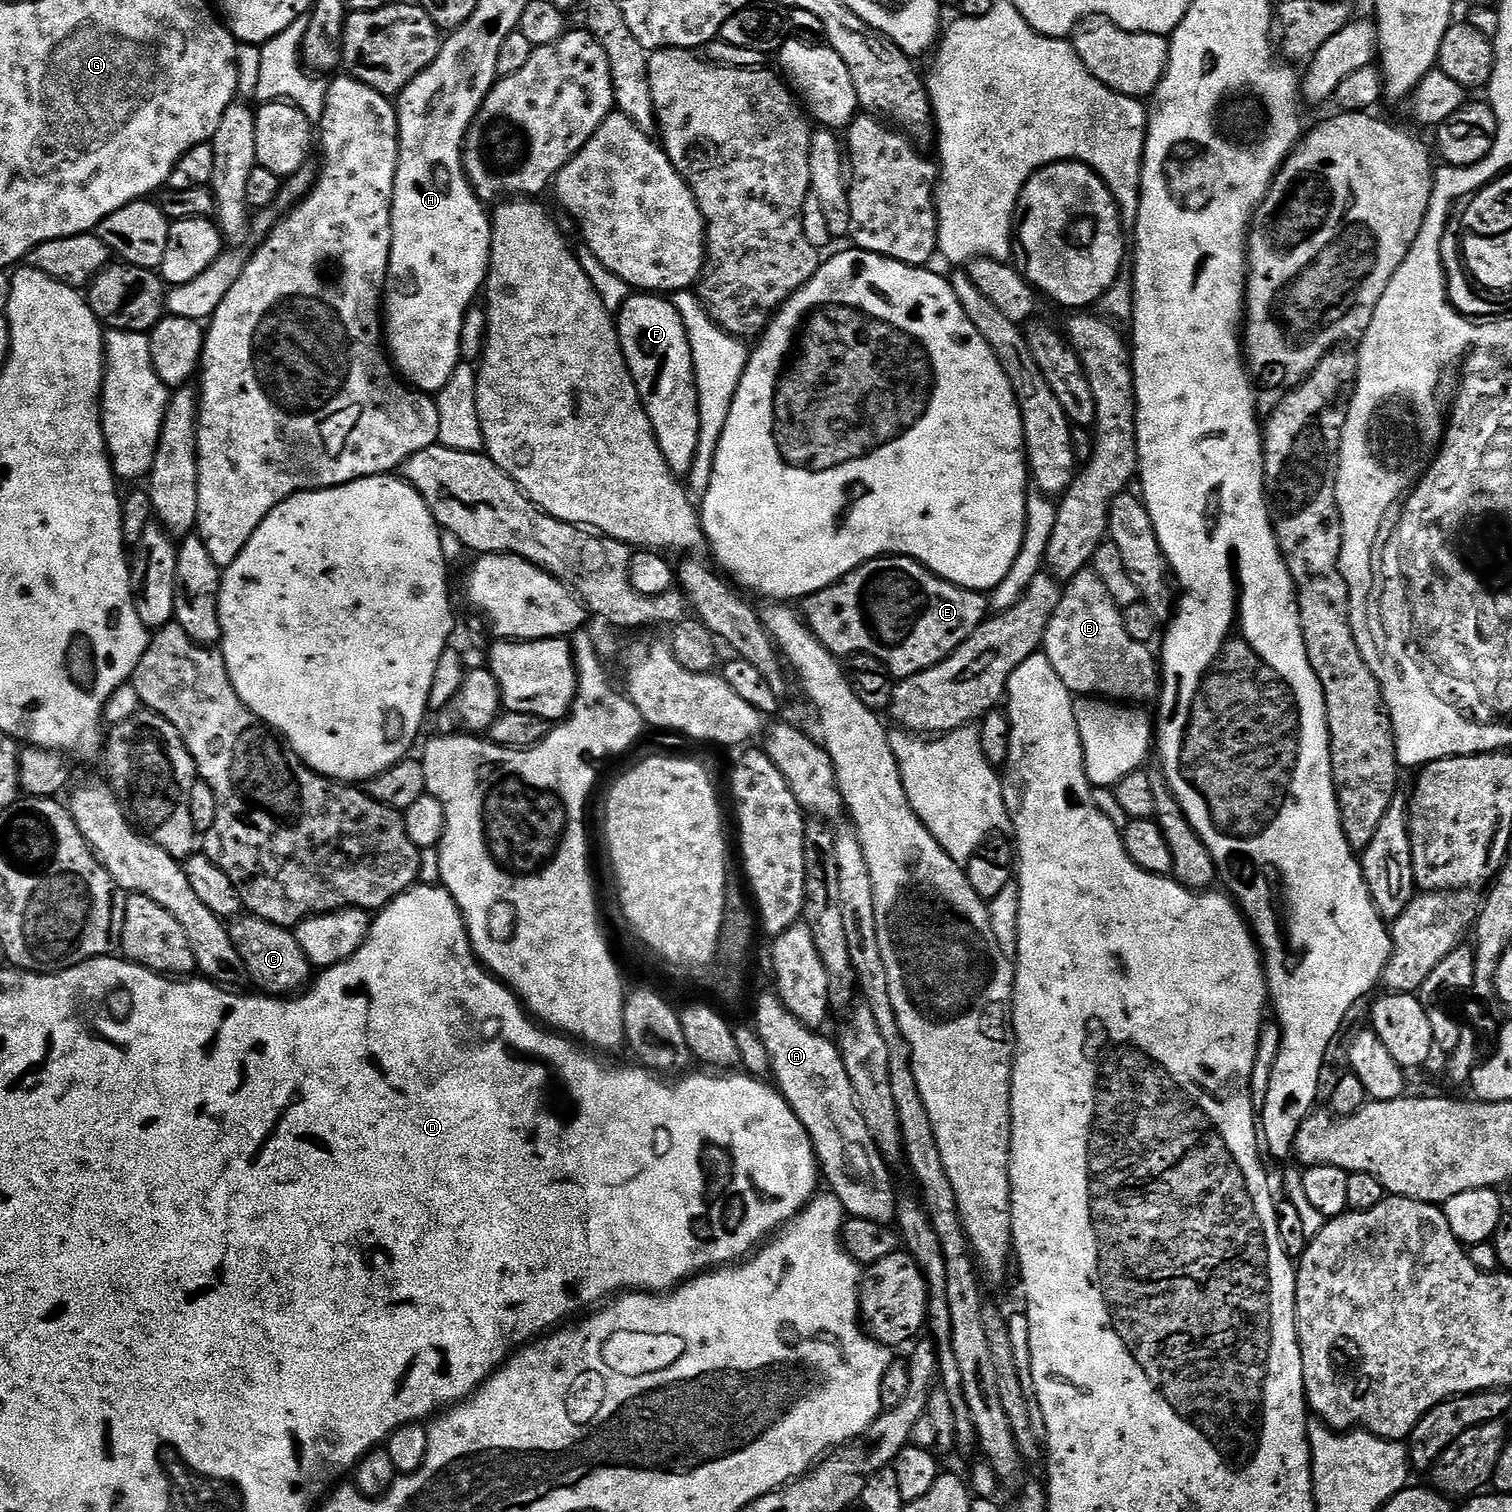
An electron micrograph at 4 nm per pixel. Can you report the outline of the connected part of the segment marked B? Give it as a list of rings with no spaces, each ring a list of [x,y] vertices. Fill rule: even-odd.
[[[1091,570],[1080,572],[1063,585],[1058,610],[1054,610],[1050,626],[1046,626],[1042,654],[1050,666],[1054,666],[1054,674],[1062,678],[1066,690],[1077,697],[1094,696],[1129,706],[1144,706],[1147,700],[1155,701],[1160,695],[1160,669],[1153,649],[1142,642],[1134,642],[1134,638],[1126,634],[1122,609],[1110,598],[1110,590],[1102,586],[1098,574]]]

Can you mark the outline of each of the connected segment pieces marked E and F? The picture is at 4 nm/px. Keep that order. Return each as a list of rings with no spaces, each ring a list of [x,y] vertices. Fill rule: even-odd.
[[[882,556],[878,560],[867,560],[862,566],[858,566],[850,574],[843,576],[836,584],[831,584],[830,587],[807,597],[802,604],[802,617],[805,624],[808,625],[808,629],[818,638],[818,642],[826,650],[834,653],[838,658],[873,656],[875,660],[883,662],[884,667],[888,670],[888,675],[893,678],[913,676],[922,670],[934,667],[935,664],[941,664],[949,654],[954,650],[958,650],[958,646],[962,646],[962,642],[966,642],[966,638],[970,638],[974,634],[976,627],[984,623],[989,612],[990,600],[985,593],[973,592],[971,588],[960,588],[956,584],[949,582],[949,580],[935,576],[924,565],[916,560],[911,560],[909,556]]]
[[[632,294],[618,313],[618,331],[624,361],[628,363],[628,369],[634,378],[646,414],[650,418],[650,426],[662,450],[662,458],[666,458],[666,466],[670,466],[676,477],[687,477],[688,471],[694,466],[694,454],[698,450],[698,394],[688,331],[684,328],[682,318],[671,299],[663,295]]]

